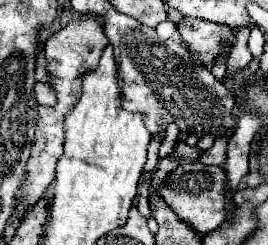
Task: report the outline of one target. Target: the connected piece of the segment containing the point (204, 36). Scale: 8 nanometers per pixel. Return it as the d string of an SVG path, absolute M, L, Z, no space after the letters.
M183 17L177 23L179 35L183 37L185 45L189 47L189 51L193 51L193 55L197 55L197 59L201 63L211 63L215 57L219 57L221 53L221 45L217 43L217 39L235 39L235 33L229 31L229 27L219 25L219 23L209 23L209 21L197 21L193 25L191 17Z

